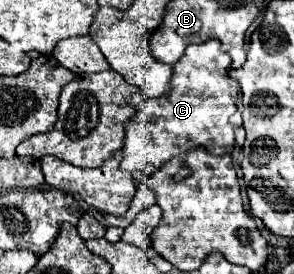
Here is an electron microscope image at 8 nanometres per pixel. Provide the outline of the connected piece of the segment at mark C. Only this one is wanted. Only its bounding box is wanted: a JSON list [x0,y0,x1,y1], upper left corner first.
[122,39,240,179]

